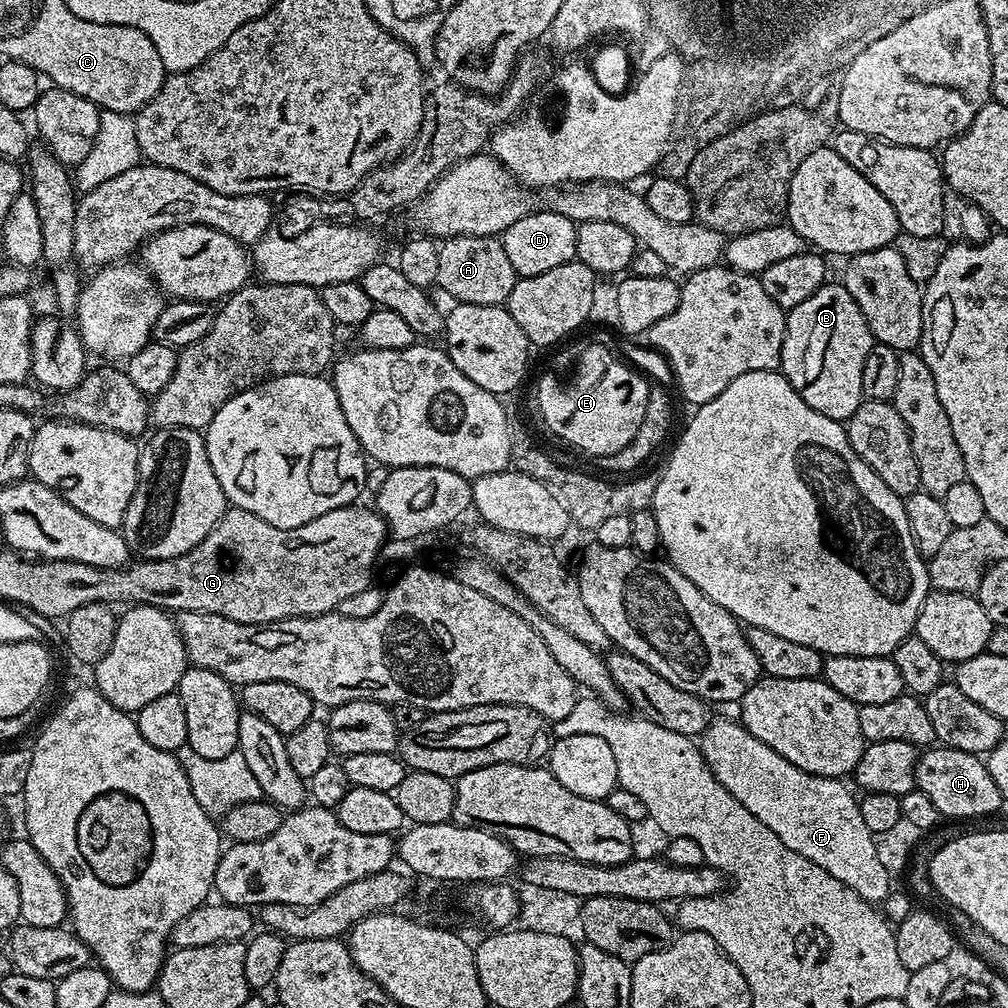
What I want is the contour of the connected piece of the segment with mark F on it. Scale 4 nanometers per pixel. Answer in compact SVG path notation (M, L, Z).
M717 717L701 735L700 745L704 760L711 768L717 781L737 798L738 802L749 810L764 826L772 830L784 845L795 853L802 854L808 861L814 862L837 878L855 893L875 904L882 904L892 891L894 880L889 876L878 852L876 852L874 833L862 819L857 797L843 785L837 777L810 774L800 767L787 762L786 758L774 751L764 742L754 738L744 725L735 719Z

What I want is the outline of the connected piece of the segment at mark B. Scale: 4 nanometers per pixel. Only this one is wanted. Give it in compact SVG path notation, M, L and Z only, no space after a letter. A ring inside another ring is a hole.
M824 283L806 302L794 306L784 322L784 341L780 351L779 371L818 414L848 421L865 399L862 390L862 365L873 346L872 331L850 298L843 283Z

